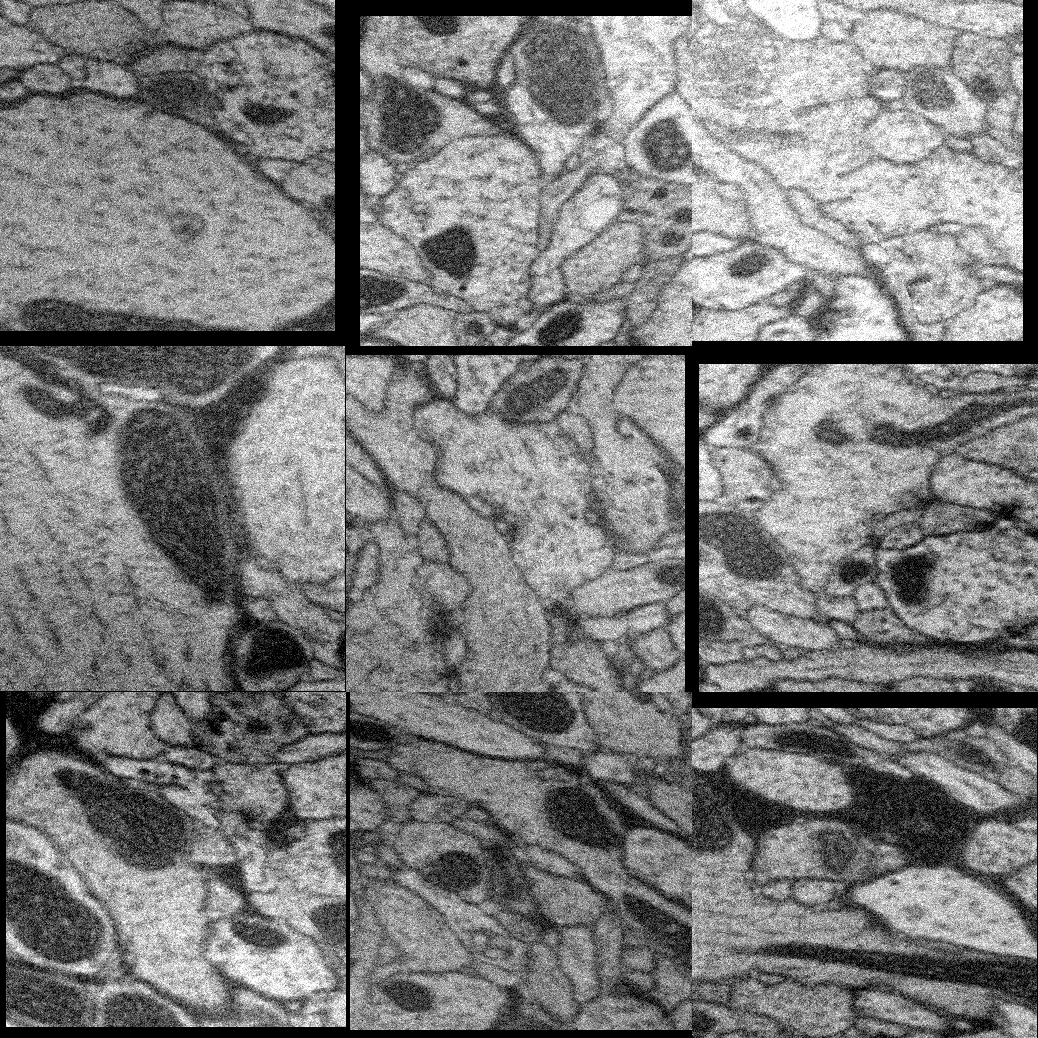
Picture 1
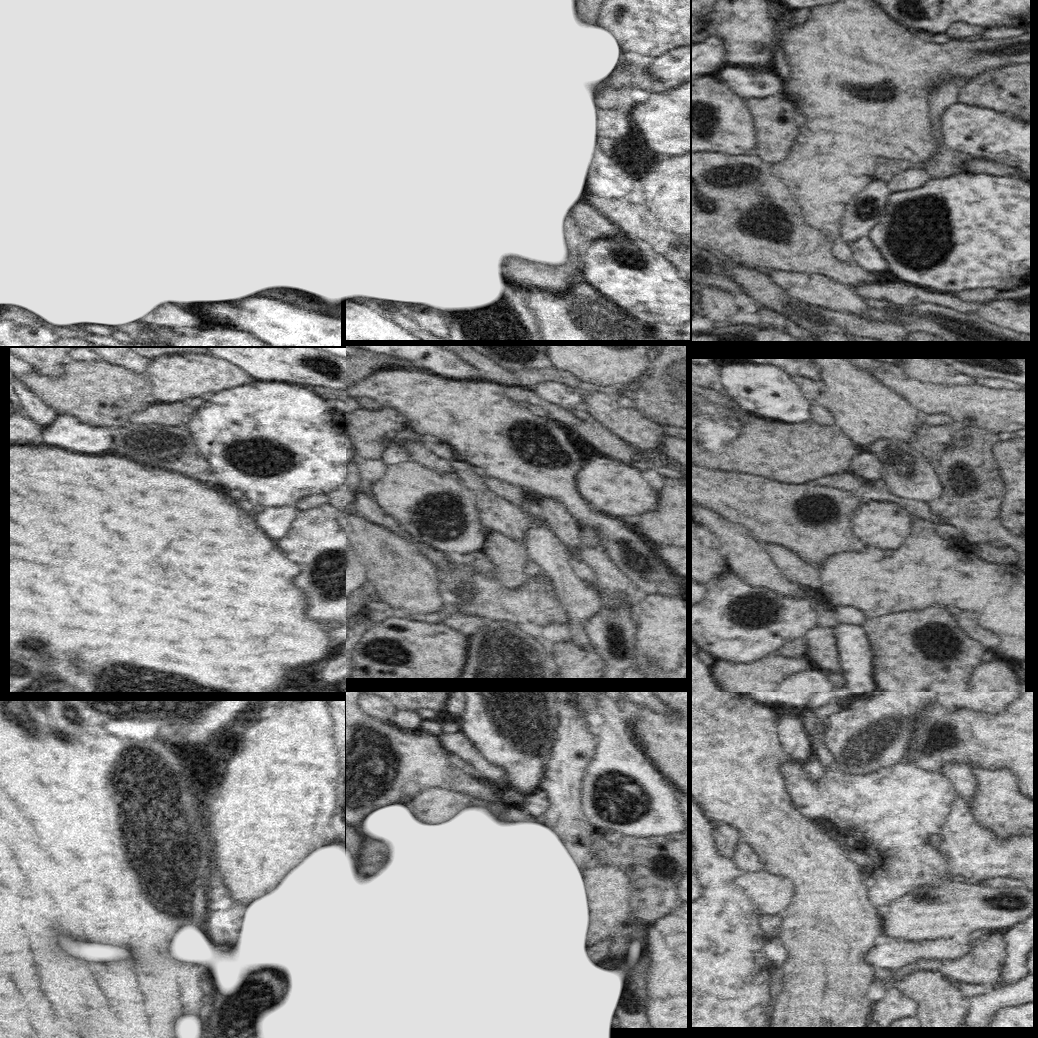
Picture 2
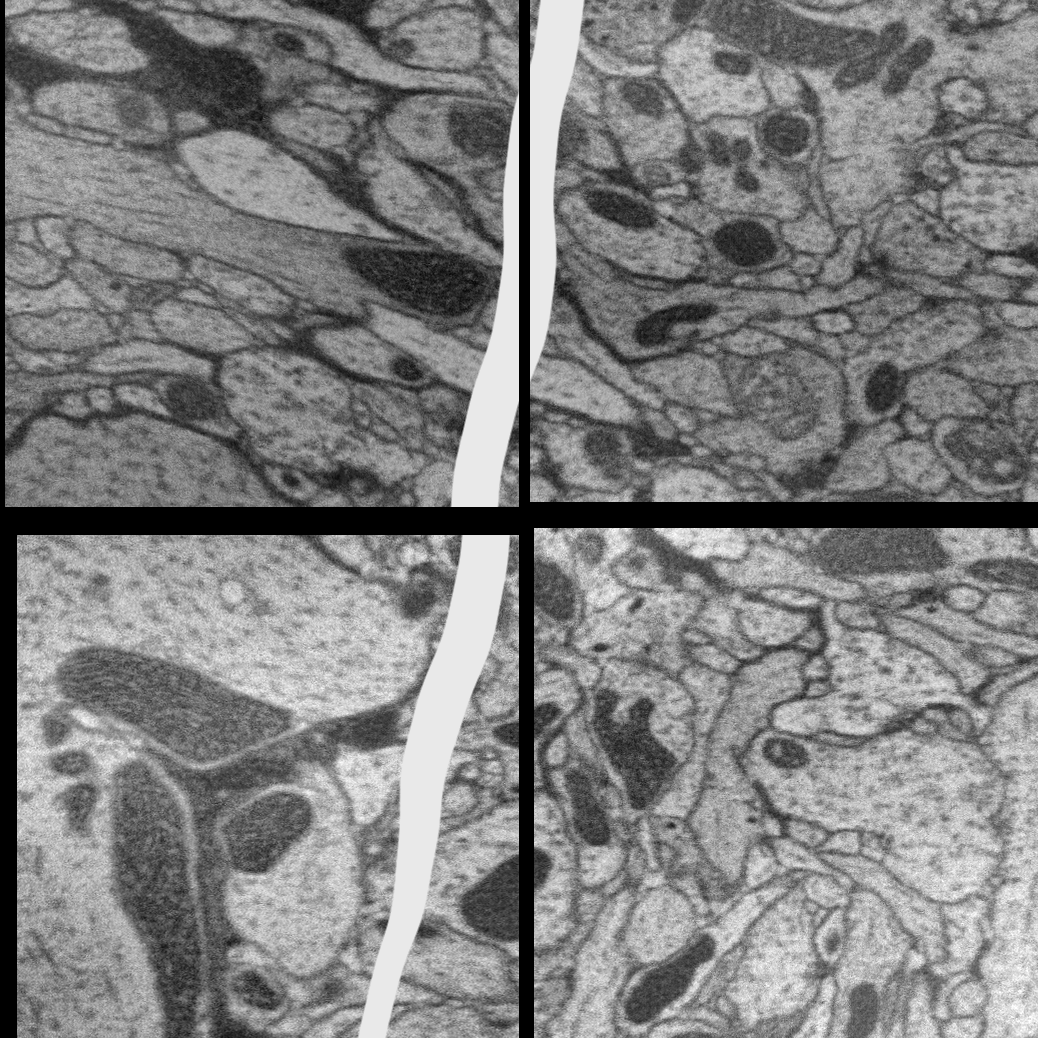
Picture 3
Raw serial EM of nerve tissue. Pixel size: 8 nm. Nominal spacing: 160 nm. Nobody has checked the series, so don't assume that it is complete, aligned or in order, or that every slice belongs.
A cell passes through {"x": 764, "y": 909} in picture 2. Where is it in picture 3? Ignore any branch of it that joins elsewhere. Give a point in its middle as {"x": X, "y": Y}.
{"x": 824, "y": 890}

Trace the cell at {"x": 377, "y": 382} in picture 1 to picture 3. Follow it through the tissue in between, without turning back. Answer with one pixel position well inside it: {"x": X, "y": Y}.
{"x": 937, "y": 793}

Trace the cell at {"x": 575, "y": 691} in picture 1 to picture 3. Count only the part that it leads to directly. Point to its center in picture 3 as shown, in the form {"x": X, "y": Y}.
{"x": 967, "y": 999}

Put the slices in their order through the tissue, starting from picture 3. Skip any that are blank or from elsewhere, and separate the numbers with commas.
3, 1, 2

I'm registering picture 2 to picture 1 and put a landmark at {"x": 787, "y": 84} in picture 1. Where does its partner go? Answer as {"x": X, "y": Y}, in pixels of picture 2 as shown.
{"x": 770, "y": 459}

